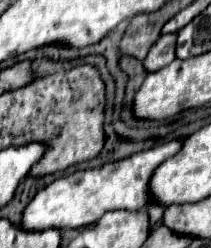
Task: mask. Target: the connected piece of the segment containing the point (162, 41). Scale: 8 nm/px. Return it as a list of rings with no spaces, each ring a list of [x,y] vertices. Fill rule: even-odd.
[[[164,34],[164,36],[160,36],[152,44],[148,56],[144,58],[144,70],[146,72],[156,72],[156,70],[168,66],[176,58],[174,56],[174,44],[176,44],[176,34]]]

